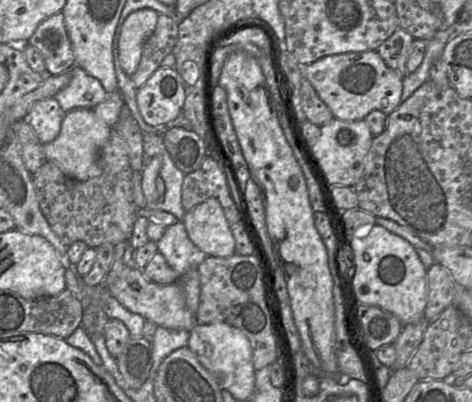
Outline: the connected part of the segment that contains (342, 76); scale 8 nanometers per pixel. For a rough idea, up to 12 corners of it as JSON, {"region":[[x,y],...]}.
{"region":[[374,50],[301,73],[339,120],[389,115],[403,77]]}

